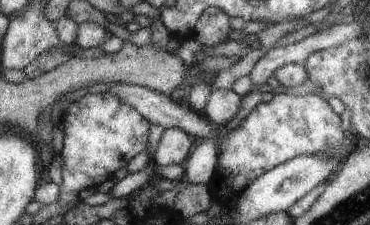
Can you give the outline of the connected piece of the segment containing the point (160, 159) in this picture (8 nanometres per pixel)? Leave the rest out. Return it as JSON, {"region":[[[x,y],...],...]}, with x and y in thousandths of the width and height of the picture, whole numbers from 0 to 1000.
{"region":[[[473,564],[441,569],[441,591],[414,662],[408,716],[430,738],[486,729],[492,733],[516,662],[511,600]]]}

